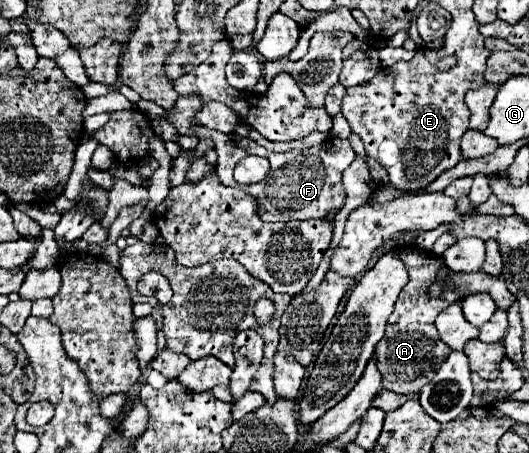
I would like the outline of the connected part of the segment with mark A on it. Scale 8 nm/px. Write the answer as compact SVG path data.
M413 246L413 248L405 250L405 254L401 252L401 258L405 260L405 266L409 270L409 282L397 298L397 304L395 304L395 310L389 318L385 336L377 344L375 352L377 352L379 372L383 374L385 390L391 390L397 394L415 394L425 384L431 382L439 364L443 364L443 360L449 354L449 346L439 340L439 334L435 328L435 318L443 308L447 308L451 302L459 300L461 294L459 292L445 292L439 298L427 296L425 290L435 280L435 274L439 272L439 268L443 264L441 260L437 260L437 256L433 252L427 252L427 250Z

